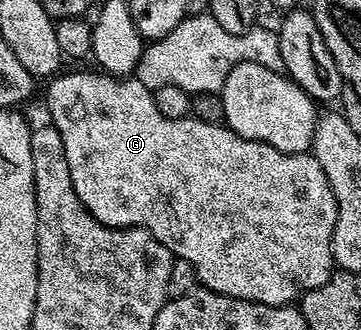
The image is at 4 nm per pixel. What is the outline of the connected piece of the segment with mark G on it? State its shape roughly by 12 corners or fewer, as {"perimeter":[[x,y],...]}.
{"perimeter":[[47,86],[73,188],[199,286],[285,306],[333,273],[321,164]]}

